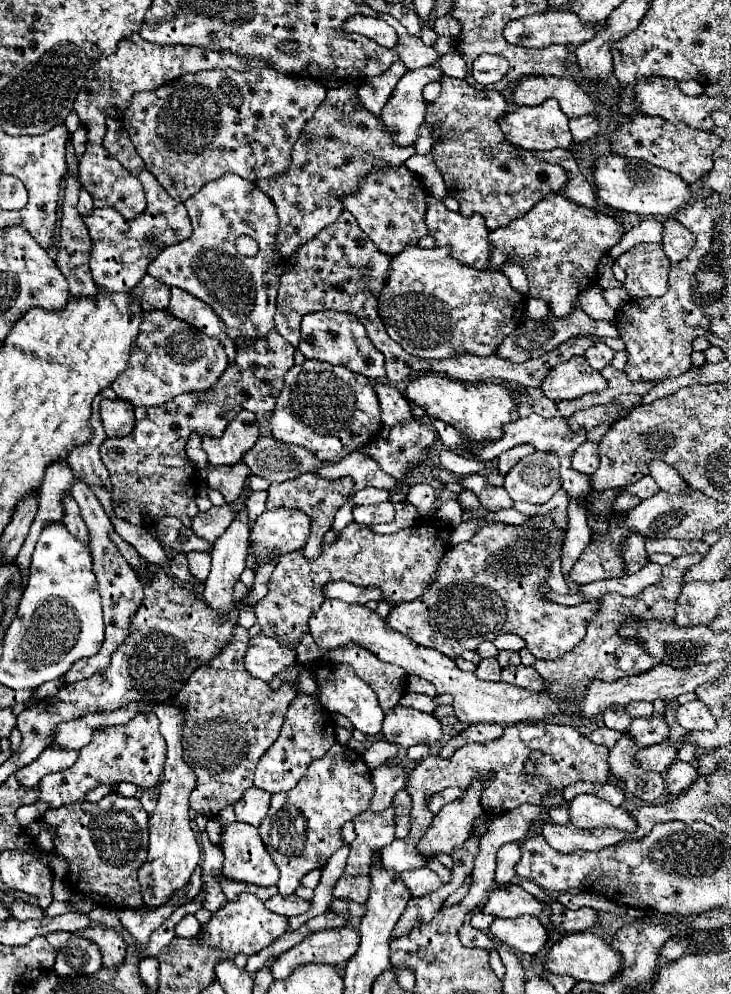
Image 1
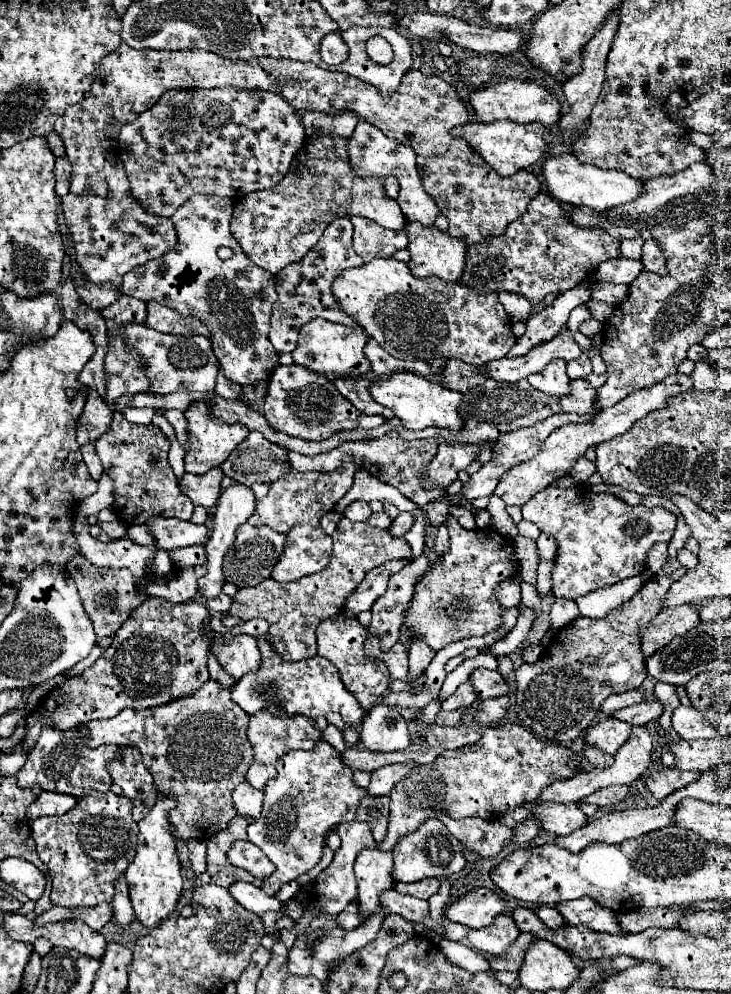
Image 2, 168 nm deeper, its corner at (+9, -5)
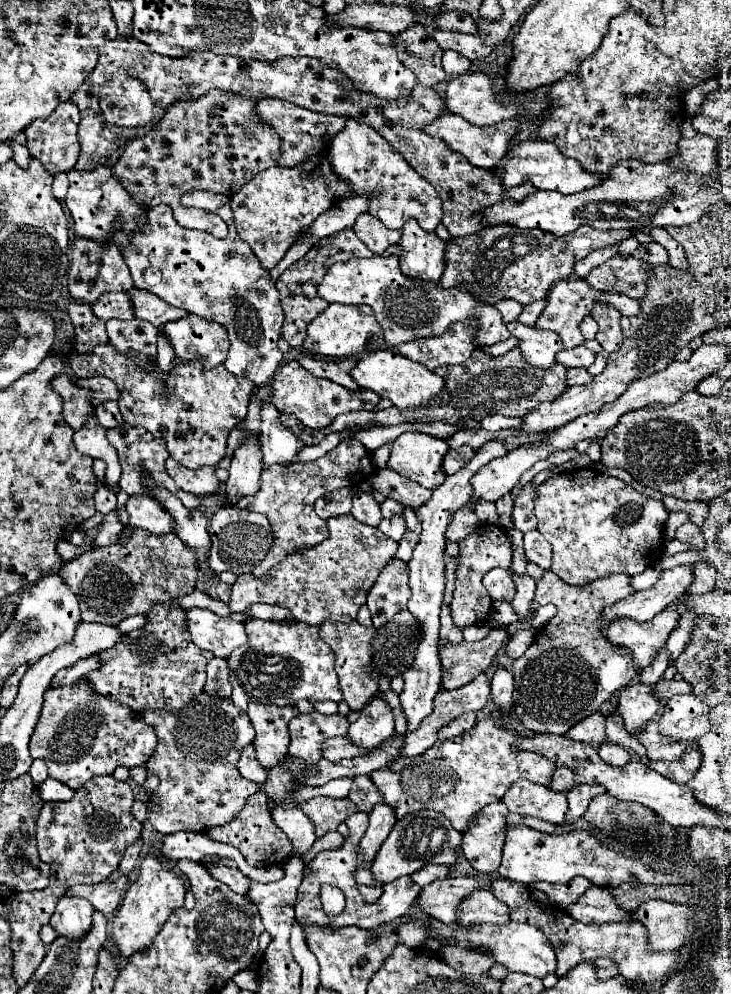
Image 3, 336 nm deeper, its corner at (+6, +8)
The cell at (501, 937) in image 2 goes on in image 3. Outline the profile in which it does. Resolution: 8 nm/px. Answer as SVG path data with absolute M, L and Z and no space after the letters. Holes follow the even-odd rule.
M478 889L470 897L464 897L458 907L458 925L472 925L474 921L484 923L508 923L508 909L490 891Z

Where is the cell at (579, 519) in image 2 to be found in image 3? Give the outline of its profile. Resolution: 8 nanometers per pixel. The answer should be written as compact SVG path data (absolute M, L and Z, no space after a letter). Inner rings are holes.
M582 469L558 473L544 481L540 485L540 497L536 497L534 513L538 517L538 531L552 545L552 571L570 585L588 585L610 573L636 575L654 565L662 551L662 527L668 519L668 511L660 501L634 491L622 479L604 473L588 475Z

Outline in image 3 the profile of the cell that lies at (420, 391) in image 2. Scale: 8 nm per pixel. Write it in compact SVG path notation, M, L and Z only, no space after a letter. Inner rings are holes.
M380 349L376 353L370 353L370 355L364 355L362 359L358 359L356 367L352 367L352 371L350 371L350 377L360 387L370 387L380 397L390 399L392 405L396 405L398 409L422 407L432 397L436 397L444 387L442 377L438 377L434 371L428 371L422 363L410 361L410 359L402 357L402 355L396 355L390 349Z

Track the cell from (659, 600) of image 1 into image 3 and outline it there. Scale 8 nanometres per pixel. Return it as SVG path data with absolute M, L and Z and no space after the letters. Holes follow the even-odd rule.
M544 573L536 581L530 609L534 611L540 605L552 603L558 613L536 633L532 645L520 659L498 657L498 667L506 667L514 675L514 711L526 729L564 735L572 725L596 713L606 699L638 675L630 653L610 645L600 633L606 625L596 621L604 605L612 605L630 593L634 589L630 587L628 575L606 575L584 587L568 585L554 573Z

